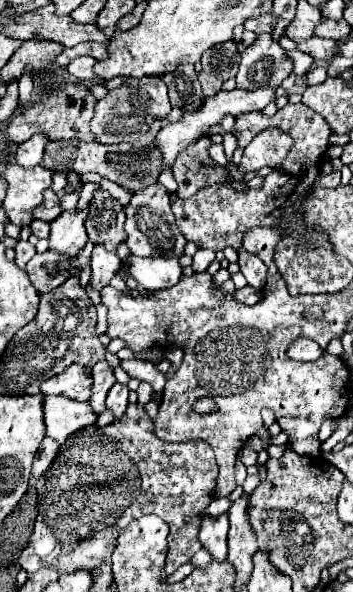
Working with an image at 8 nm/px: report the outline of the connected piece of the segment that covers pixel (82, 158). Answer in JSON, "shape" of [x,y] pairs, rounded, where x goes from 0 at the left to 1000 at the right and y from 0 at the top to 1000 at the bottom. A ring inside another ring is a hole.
{"shape":[[[445,204],[428,211],[428,218],[382,242],[337,242],[337,245],[286,245],[286,242],[235,242],[218,235],[190,238],[144,238],[127,252],[122,275],[144,289],[190,292],[195,285],[218,292],[252,292],[269,289],[286,299],[326,306],[365,326],[388,326],[422,313],[439,313],[467,279],[456,279],[456,255],[445,252],[445,225],[462,215],[462,204]]]}

